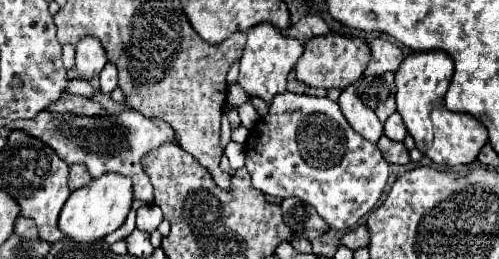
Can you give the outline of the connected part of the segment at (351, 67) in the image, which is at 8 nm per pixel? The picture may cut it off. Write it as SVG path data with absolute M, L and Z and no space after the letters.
M330 33L330 35L318 37L318 39L310 39L304 45L304 53L298 59L298 69L294 69L294 71L296 71L296 79L306 83L308 87L346 89L348 85L352 85L360 79L360 75L364 73L364 69L368 65L368 59L370 59L370 47L364 39Z

